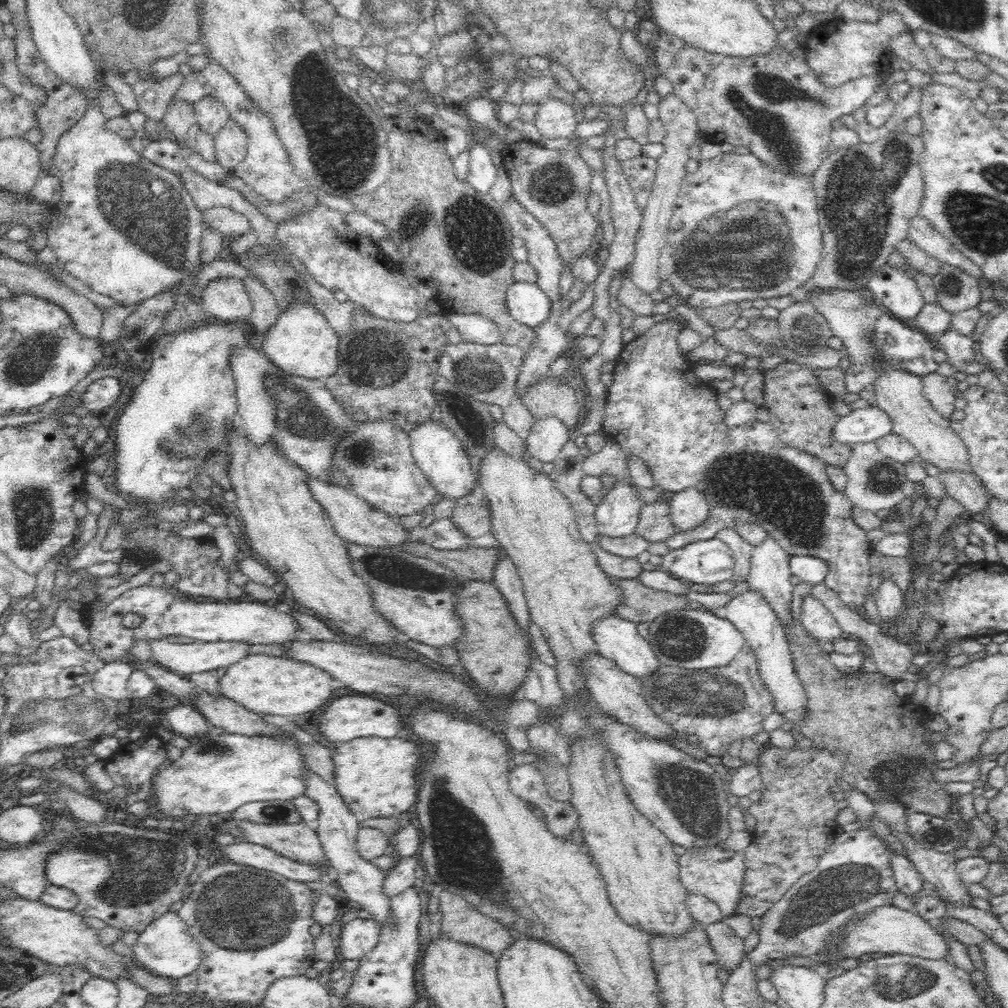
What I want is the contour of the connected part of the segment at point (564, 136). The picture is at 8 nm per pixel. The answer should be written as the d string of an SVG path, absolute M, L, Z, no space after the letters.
M550 98L540 102L533 121L542 137L549 140L573 140L576 134L576 117L570 104Z

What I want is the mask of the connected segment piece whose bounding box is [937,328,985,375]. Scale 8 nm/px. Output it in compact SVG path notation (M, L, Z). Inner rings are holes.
M950 328L939 338L937 348L946 354L947 362L954 367L956 372L979 375L984 372L985 367L974 359L973 344L974 341L970 337L960 335Z

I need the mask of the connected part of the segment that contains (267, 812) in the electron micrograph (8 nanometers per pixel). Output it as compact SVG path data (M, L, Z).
M260 801L246 803L232 813L233 820L263 822L264 824L298 824L300 813L291 801Z

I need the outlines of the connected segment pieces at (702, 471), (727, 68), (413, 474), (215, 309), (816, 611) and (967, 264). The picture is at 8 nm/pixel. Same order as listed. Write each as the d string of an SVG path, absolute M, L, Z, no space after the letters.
M667 319L663 323L655 323L646 334L636 337L632 342L625 345L624 350L620 353L620 358L615 362L612 386L606 392L606 412L601 431L604 436L614 441L628 458L630 456L632 456L632 458L640 458L640 460L646 464L649 473L653 478L653 486L658 492L663 492L663 494L668 497L677 492L686 490L687 488L694 488L704 495L704 499L706 499L706 502L709 504L709 517L702 525L698 526L698 528L682 534L672 535L668 540L665 540L669 546L669 550L678 550L693 542L710 540L711 538L716 537L717 532L720 532L720 530L735 530L740 523L743 525L744 523L752 522L752 524L758 524L758 527L766 531L772 539L776 540L778 545L780 545L780 548L782 548L786 554L790 555L790 558L797 556L813 556L814 558L820 558L826 562L829 566L829 573L826 575L825 585L830 587L830 590L837 592L840 600L842 600L846 606L855 610L860 610L861 605L865 601L868 589L870 588L868 583L873 571L869 563L871 547L866 538L867 532L860 529L860 527L854 523L851 513L853 508L850 501L848 501L848 497L846 497L843 491L837 491L830 484L826 470L827 466L819 458L780 442L777 438L776 430L769 424L769 422L757 422L754 420L750 422L750 424L744 424L744 426L738 426L738 428L732 428L732 430L729 430L729 428L725 426L725 411L716 405L716 399L719 396L718 392L706 381L701 381L700 379L690 376L692 363L686 359L686 354L681 351L678 344L678 335L681 333L681 327L682 325L678 325L675 321Z
M659 30L653 36L653 42L650 44L651 52L655 57L655 65L661 76L667 78L668 82L672 83L673 93L685 105L694 113L696 119L698 119L698 132L704 133L704 139L714 140L716 144L723 145L725 143L734 145L734 147L744 147L750 150L750 154L768 166L771 170L778 172L779 174L792 174L802 176L803 178L809 178L811 182L814 180L814 174L816 170L819 170L833 152L831 147L831 134L834 130L832 123L836 120L840 120L842 116L850 116L860 109L867 108L866 101L874 95L878 90L878 87L885 81L888 73L874 75L872 77L862 77L853 81L848 81L842 86L824 86L818 77L814 74L814 71L810 68L810 65L806 62L806 57L799 58L789 55L784 50L783 46L778 46L776 52L772 52L769 55L753 56L750 58L738 58L731 56L724 56L721 54L711 54L706 50L692 47L687 45L681 38L670 34L665 30Z
M392 422L358 423L358 430L337 444L333 464L346 474L356 496L390 516L418 514L438 501L436 489L415 463L408 435Z
M238 278L212 280L198 300L208 320L228 322L249 318L252 301L244 282Z
M808 591L800 606L800 623L804 631L816 641L836 642L844 638L837 621L811 591Z
M922 216L910 220L907 238L915 242L928 256L942 262L943 265L956 267L976 281L984 280L980 266L966 258L952 243L936 232Z

